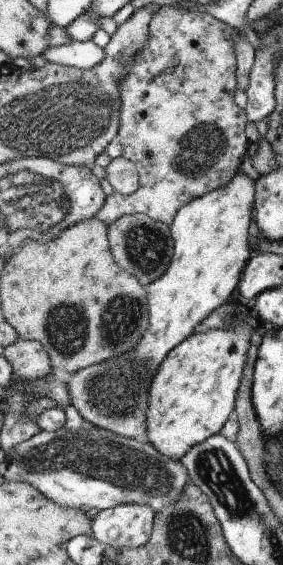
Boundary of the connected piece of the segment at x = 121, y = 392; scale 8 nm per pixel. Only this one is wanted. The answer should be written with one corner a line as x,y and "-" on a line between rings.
240,170
225,187
205,193
177,211
170,225
174,254
167,271
146,287
149,327
139,339
137,347
127,351
125,355
80,369
77,373
72,373
71,379
67,381
71,404
77,408
85,421
129,439
145,440
146,413
149,405
147,391
151,387
151,381
161,361
166,359
171,349
193,334
195,327
203,323
219,305
230,302
229,297
237,289
241,274
250,260
249,227
251,227
252,209
255,203
255,184
256,181

